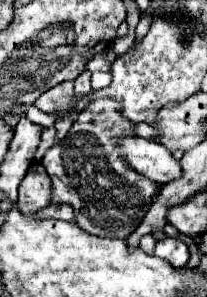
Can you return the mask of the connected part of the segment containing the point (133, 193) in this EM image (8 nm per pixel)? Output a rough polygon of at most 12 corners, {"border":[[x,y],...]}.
{"border":[[90,102],[41,160],[51,204],[89,234],[125,240],[159,184],[119,138],[135,124]]}

